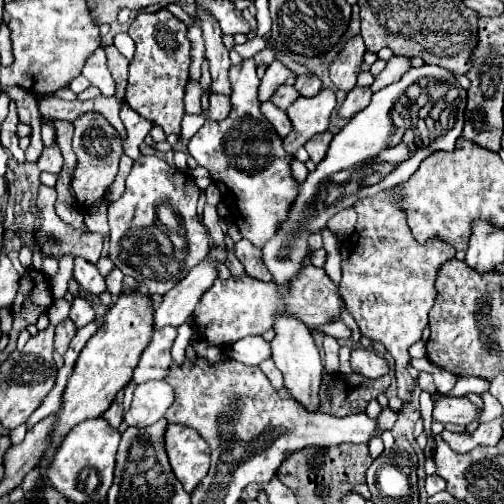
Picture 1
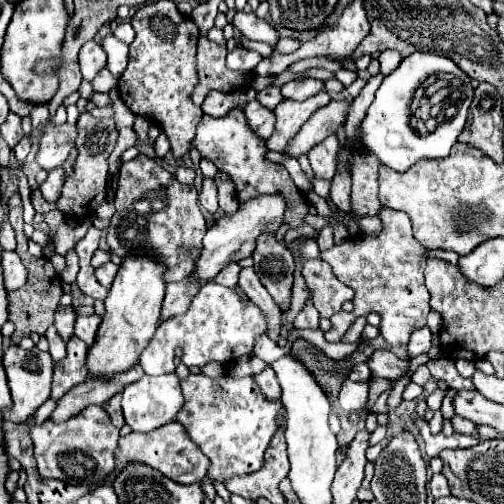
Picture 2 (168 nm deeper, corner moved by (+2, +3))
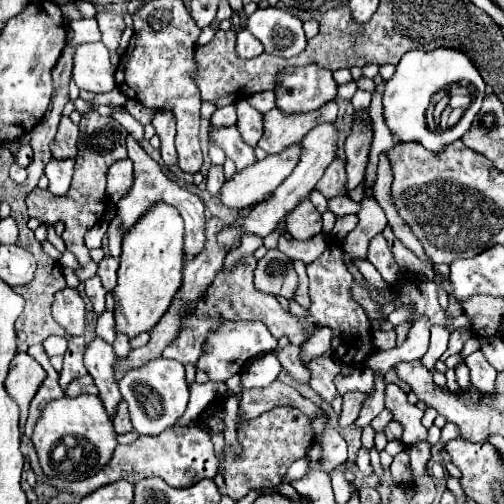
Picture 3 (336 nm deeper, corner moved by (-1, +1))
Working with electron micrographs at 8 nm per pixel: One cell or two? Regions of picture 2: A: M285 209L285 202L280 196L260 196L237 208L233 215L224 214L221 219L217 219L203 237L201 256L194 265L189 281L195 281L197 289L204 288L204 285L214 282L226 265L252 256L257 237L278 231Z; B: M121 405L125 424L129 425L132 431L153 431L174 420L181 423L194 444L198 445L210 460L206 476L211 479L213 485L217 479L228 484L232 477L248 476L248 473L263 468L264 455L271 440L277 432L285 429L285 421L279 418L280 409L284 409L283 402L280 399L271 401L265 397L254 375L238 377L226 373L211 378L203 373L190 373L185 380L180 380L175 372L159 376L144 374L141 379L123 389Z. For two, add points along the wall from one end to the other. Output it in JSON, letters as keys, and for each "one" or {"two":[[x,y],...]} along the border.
{"A":"one","B":{"two":[[180,380],[179,386],[183,401],[181,408],[174,417],[175,419]]}}

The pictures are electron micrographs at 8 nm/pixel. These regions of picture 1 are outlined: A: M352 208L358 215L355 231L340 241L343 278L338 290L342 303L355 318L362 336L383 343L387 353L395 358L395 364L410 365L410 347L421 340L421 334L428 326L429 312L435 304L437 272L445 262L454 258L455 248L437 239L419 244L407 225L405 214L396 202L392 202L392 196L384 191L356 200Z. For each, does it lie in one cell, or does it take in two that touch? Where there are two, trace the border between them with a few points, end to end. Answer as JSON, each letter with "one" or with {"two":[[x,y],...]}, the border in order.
{"A":"one"}

